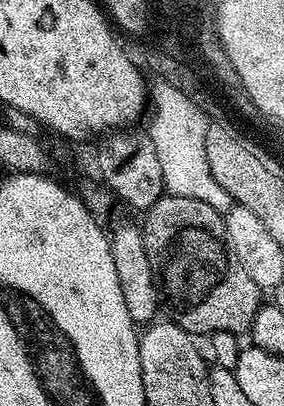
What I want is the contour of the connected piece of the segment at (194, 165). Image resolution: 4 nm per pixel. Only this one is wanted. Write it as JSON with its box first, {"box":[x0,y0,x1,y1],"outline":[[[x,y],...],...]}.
{"box":[149,82,233,213],"outline":[[[166,82],[152,83],[149,88],[149,116],[151,128],[149,135],[153,146],[157,146],[157,158],[161,161],[164,189],[170,195],[181,198],[197,198],[197,202],[209,202],[213,210],[226,213],[233,201],[225,194],[209,170],[209,158],[205,158],[205,134],[209,116],[206,116],[184,89]]]}

